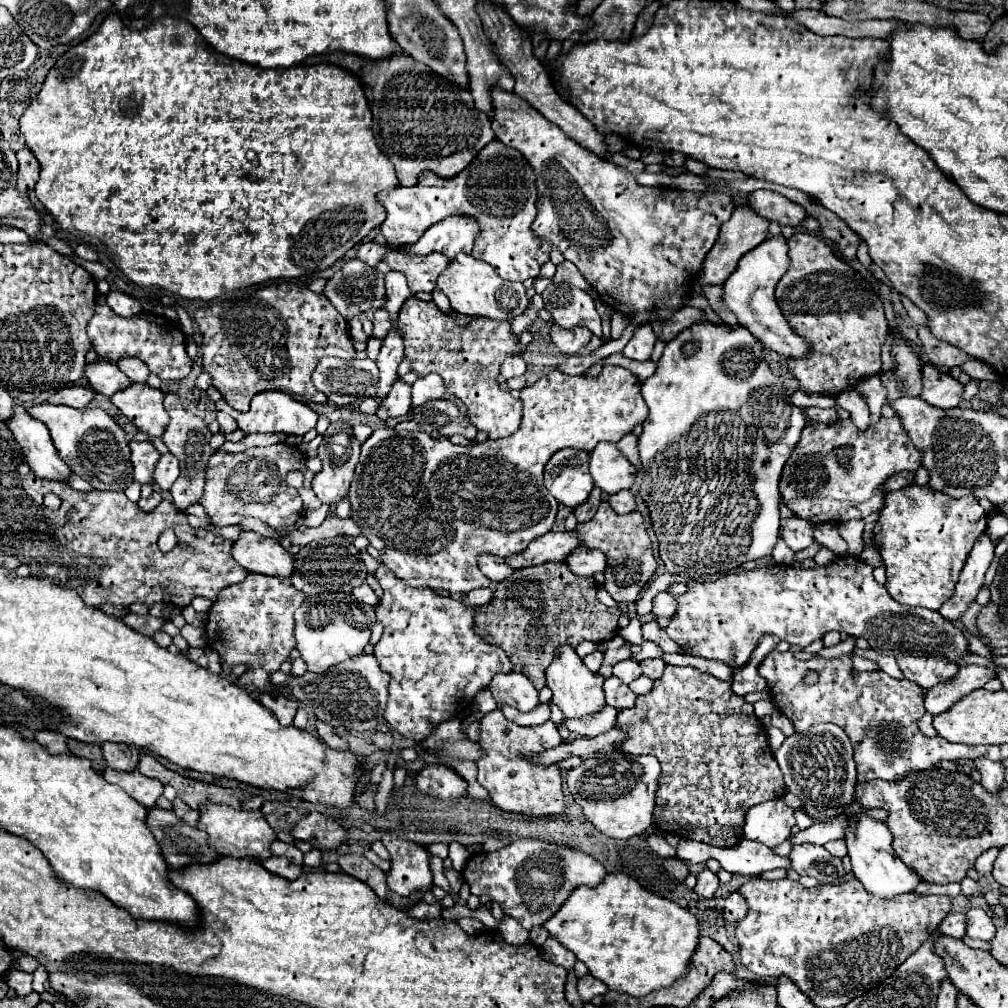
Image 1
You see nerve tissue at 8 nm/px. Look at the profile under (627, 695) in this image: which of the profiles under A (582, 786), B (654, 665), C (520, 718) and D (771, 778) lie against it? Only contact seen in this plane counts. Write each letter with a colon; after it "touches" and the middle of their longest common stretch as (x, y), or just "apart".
A: apart
B: apart
C: apart
D: touches (631, 706)

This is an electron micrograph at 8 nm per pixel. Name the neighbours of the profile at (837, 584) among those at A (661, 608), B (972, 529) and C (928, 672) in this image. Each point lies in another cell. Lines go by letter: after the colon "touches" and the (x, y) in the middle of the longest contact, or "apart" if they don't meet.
A: touches (677, 608)
B: touches (907, 604)
C: touches (929, 656)

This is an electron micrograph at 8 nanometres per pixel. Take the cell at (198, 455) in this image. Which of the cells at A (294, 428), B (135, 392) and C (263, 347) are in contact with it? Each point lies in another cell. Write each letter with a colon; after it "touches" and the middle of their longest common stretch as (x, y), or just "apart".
A: apart
B: touches (168, 415)
C: apart

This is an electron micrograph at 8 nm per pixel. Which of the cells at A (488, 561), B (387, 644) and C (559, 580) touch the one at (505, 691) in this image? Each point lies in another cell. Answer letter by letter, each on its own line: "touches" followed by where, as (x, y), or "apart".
A: apart
B: touches (497, 674)
C: touches (530, 681)

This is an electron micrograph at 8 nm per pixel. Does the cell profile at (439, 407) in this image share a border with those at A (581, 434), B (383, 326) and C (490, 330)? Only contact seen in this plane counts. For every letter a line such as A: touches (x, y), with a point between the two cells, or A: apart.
A: touches (412, 430)
B: apart
C: touches (472, 422)

